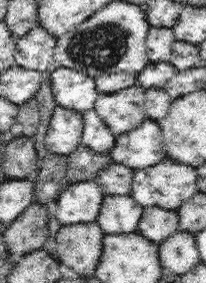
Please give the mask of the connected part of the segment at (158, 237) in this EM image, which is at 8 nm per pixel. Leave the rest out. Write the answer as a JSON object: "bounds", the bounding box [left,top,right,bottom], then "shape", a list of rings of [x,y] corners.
{"bounds":[138,206,179,244],"shape":[[[159,206],[144,207],[138,230],[145,238],[159,244],[178,231],[179,215],[176,210],[167,210]]]}

